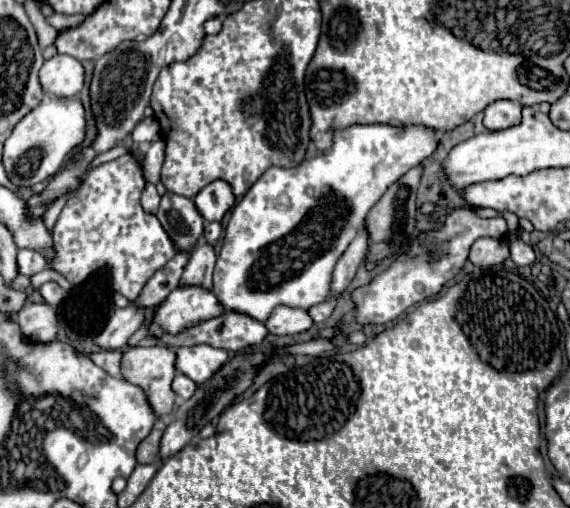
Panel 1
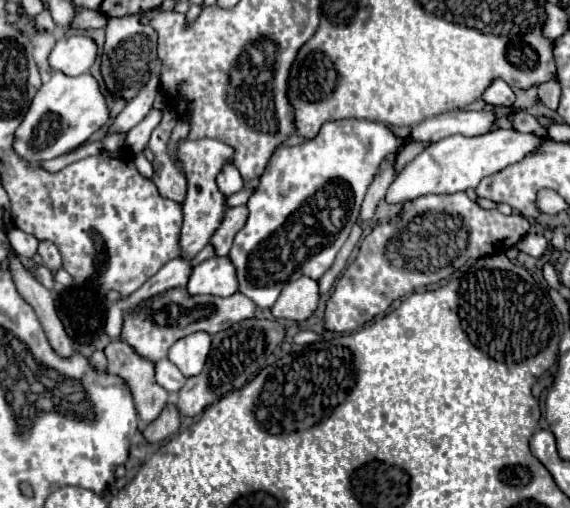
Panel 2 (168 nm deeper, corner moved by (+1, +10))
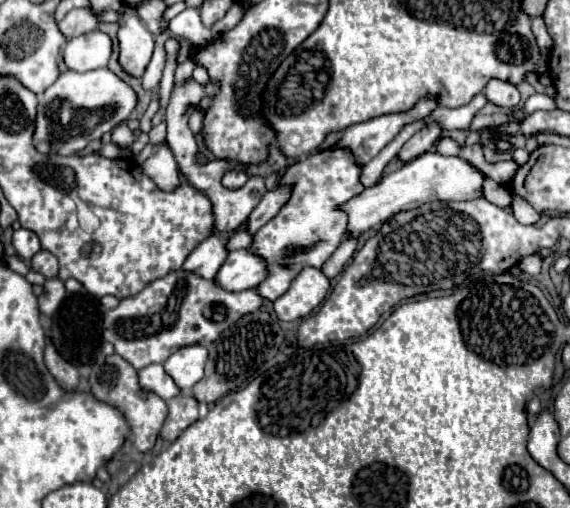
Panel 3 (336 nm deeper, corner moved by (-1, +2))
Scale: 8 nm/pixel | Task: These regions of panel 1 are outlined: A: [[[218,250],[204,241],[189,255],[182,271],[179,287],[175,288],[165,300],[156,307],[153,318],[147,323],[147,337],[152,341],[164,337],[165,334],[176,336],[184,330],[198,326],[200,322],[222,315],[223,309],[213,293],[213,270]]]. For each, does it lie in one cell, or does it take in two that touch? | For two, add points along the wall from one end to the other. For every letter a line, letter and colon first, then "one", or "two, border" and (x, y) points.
A: two, border (179, 287), (198, 285), (208, 291), (212, 291)

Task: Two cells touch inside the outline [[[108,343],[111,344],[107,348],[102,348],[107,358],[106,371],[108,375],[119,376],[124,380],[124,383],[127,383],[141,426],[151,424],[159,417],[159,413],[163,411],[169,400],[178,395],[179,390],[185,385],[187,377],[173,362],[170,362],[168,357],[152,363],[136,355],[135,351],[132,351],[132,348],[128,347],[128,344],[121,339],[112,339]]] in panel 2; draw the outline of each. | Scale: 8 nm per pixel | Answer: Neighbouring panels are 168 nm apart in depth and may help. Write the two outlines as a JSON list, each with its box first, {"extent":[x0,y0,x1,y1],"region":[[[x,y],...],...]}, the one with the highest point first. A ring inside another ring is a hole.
[{"extent":[102,339,171,426],"region":[[[112,339],[108,343],[111,344],[107,348],[102,348],[107,358],[106,371],[108,375],[119,376],[120,379],[124,380],[124,383],[127,383],[128,391],[132,394],[136,415],[140,419],[141,426],[151,424],[159,417],[159,413],[163,411],[163,408],[171,400],[170,393],[167,393],[165,388],[156,383],[154,363],[148,362],[148,360],[144,360],[139,355],[136,355],[135,351],[132,351],[132,348],[128,347],[128,344],[124,343],[121,339]]]},{"extent":[154,357,187,397],"region":[[[168,357],[154,362],[154,374],[156,383],[165,388],[171,397],[178,395],[179,390],[183,388],[185,381],[187,381],[187,377],[173,362],[170,362]]]}]

